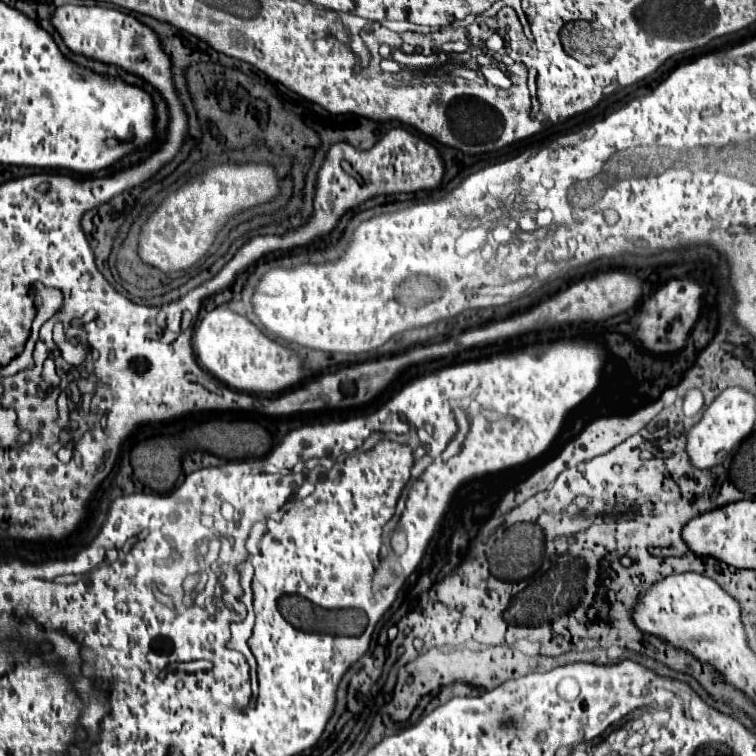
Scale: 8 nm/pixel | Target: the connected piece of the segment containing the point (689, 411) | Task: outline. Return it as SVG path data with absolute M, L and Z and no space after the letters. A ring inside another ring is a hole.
M697 389L687 391L685 403L683 403L683 413L687 417L693 417L693 415L697 415L701 411L701 407L703 407L703 395L701 395L701 391L697 391Z

